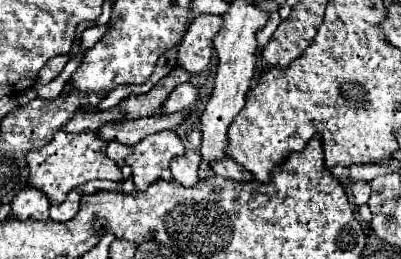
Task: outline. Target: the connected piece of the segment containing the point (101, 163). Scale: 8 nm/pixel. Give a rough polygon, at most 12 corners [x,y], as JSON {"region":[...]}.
{"region":[[58,130],[28,152],[50,204],[90,180],[122,182],[94,130]]}

